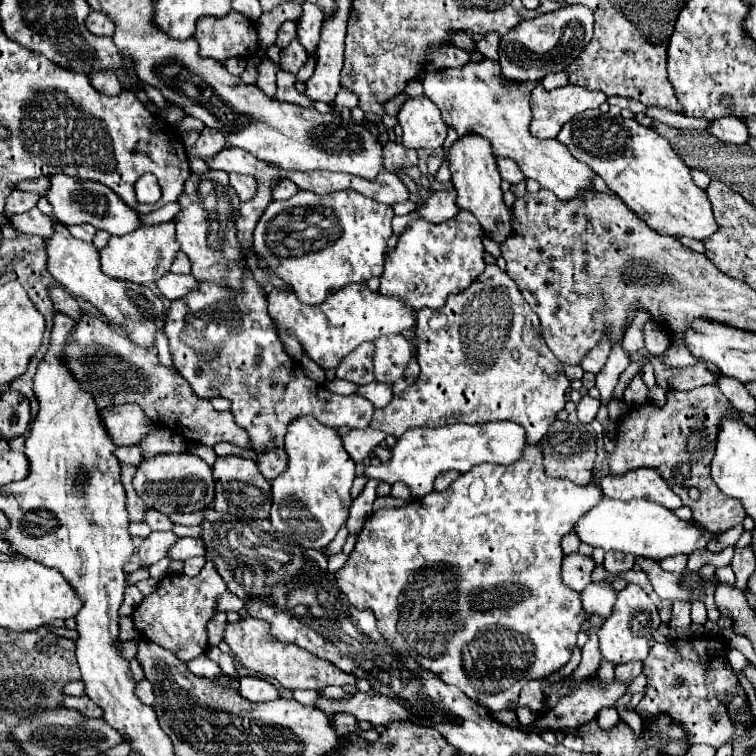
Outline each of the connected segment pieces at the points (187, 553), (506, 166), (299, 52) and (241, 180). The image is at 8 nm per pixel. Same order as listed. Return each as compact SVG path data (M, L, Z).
M182 537L176 547L172 547L172 551L168 551L170 559L180 559L186 561L190 557L206 557L206 545L202 539L192 539L192 537Z
M498 159L498 171L502 175L502 179L506 179L508 183L522 183L526 177L520 171L520 167L516 167L516 163L512 159Z
M294 39L288 47L280 51L280 69L288 73L296 73L304 65L304 47L298 39Z
M230 175L230 185L236 189L240 201L250 201L258 191L258 181L252 175Z

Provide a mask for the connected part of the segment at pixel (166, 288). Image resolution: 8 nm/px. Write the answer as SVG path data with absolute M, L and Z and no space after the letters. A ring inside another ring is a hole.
M168 273L164 275L162 279L156 281L160 293L168 299L180 299L184 295L188 295L192 289L198 287L198 281L192 277L192 275L174 275L174 273Z

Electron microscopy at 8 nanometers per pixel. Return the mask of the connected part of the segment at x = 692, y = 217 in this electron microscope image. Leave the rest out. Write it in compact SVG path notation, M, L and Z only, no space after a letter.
M588 109L564 123L558 141L568 147L574 159L592 167L654 231L670 237L686 235L702 241L718 229L706 191L696 187L690 179L690 167L674 153L662 135L640 125L636 119L612 119L602 109Z

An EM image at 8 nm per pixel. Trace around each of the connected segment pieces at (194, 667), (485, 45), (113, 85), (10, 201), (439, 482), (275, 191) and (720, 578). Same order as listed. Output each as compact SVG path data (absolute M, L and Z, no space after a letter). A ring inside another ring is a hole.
M200 655L200 657L192 659L192 661L188 661L186 665L188 665L188 669L194 671L196 675L204 675L204 677L208 677L208 679L218 679L218 677L222 675L220 665L214 663L214 661L210 661L206 655Z
M488 33L480 41L474 42L477 50L490 61L498 61L498 43L500 43L500 37L496 33Z
M98 71L96 75L90 77L90 83L96 91L104 93L104 95L120 95L122 93L122 87L120 87L120 81L116 79L116 75L112 75L110 71Z
M12 191L6 199L6 215L18 215L26 213L32 207L36 207L40 195L38 193L26 193L26 191Z
M448 471L448 473L444 473L444 475L438 475L438 477L436 477L436 483L434 483L434 491L444 491L444 489L448 489L458 477L460 477L458 471Z
M280 179L272 187L272 197L274 199L288 199L288 197L292 197L296 193L298 193L298 187L294 183L290 183L290 179Z
M729 565L716 569L716 575L714 575L714 579L716 579L716 583L718 583L718 585L734 586L735 583L735 575Z

